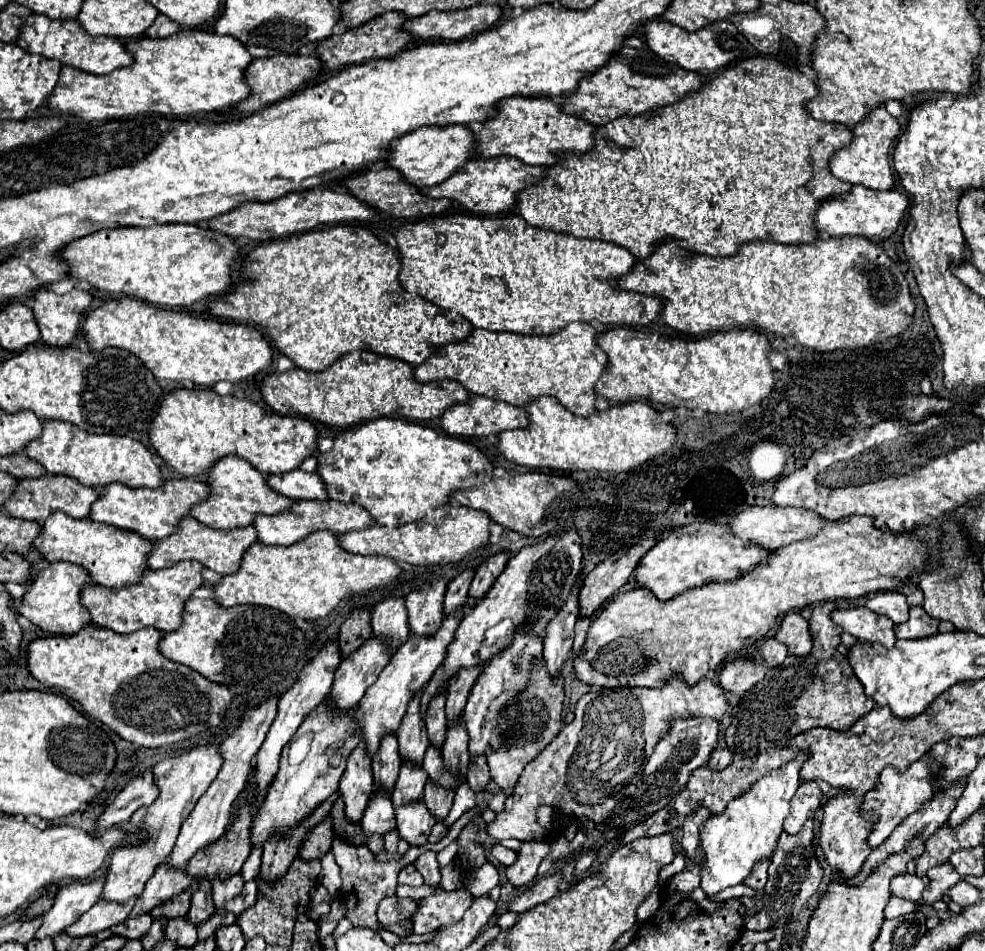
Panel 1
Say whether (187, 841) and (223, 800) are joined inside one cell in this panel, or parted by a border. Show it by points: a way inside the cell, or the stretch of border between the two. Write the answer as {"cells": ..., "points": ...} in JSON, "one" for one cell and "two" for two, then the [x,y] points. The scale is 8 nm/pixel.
{"cells":"one","points":[[217,830]]}

